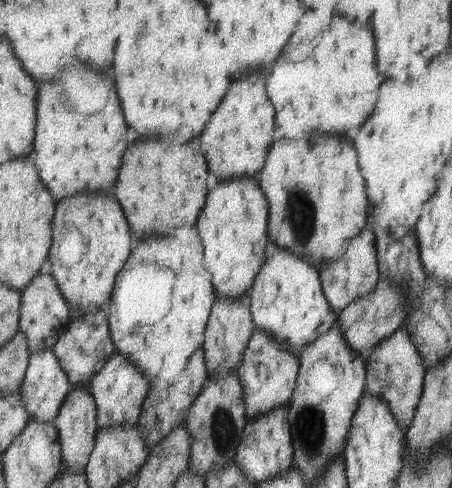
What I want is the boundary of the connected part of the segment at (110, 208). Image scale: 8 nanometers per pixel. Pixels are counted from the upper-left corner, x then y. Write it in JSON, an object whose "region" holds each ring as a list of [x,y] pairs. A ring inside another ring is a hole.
{"region":[[[84,192],[60,202],[56,210],[56,220],[52,224],[56,244],[52,244],[50,274],[54,276],[56,284],[62,290],[62,296],[74,312],[94,312],[108,307],[118,272],[126,266],[132,252],[132,228],[128,224],[122,204],[112,198],[102,198],[100,202],[96,202],[96,198],[102,198],[102,192]]]}

